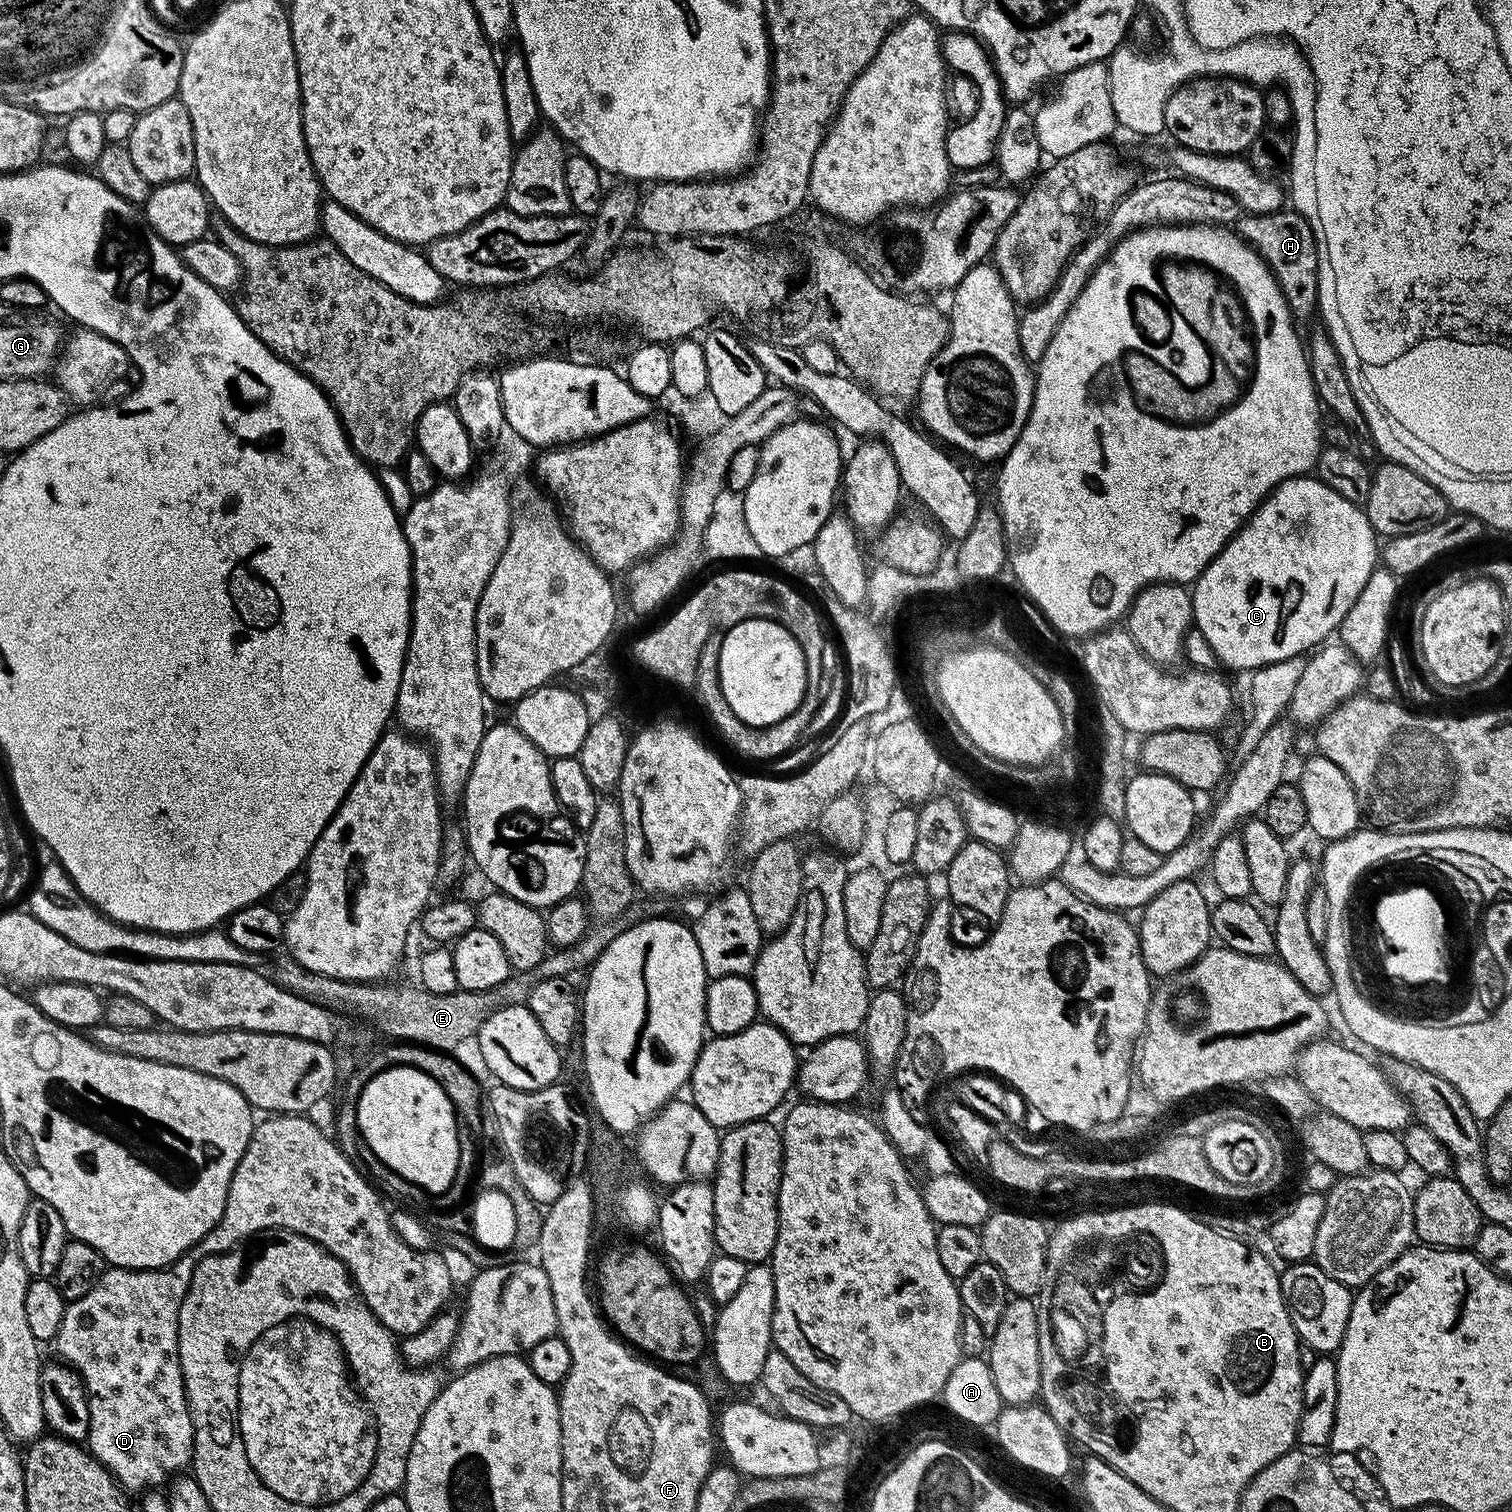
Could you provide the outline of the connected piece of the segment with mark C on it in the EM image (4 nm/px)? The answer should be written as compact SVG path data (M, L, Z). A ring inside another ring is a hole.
M1312 474L1284 480L1262 501L1254 515L1248 519L1247 524L1233 536L1232 541L1216 555L1216 558L1204 567L1204 573L1194 581L1194 587L1190 592L1194 627L1205 635L1217 661L1221 665L1225 664L1228 668L1255 670L1266 667L1268 664L1282 662L1283 659L1304 656L1308 652L1306 651L1307 648L1312 650L1323 645L1329 639L1327 636L1331 632L1333 635L1339 629L1340 623L1344 621L1350 610L1350 606L1354 606L1358 594L1362 594L1370 574L1378 567L1378 544L1376 548L1376 541L1378 541L1378 535L1372 528L1365 509L1361 505L1346 502L1346 498L1342 498L1342 494L1334 494L1334 490L1330 490L1330 486L1326 486Z

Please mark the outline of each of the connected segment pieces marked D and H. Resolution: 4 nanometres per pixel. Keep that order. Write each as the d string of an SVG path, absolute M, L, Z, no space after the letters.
M191 1255L179 1256L172 1264L164 1268L113 1268L109 1267L98 1278L98 1286L86 1294L86 1298L78 1298L71 1301L65 1307L62 1326L58 1326L58 1334L54 1341L54 1347L61 1361L72 1368L82 1378L84 1389L88 1395L90 1406L90 1430L86 1447L92 1457L100 1463L103 1468L115 1476L116 1483L124 1489L125 1493L143 1494L149 1489L159 1489L167 1485L169 1479L177 1474L183 1473L192 1462L192 1420L188 1417L188 1399L184 1393L184 1379L180 1369L180 1355L178 1354L178 1310L182 1306L182 1298L188 1292L188 1280L192 1277L192 1265L194 1263Z
M1281 210L1270 214L1244 214L1236 221L1235 231L1259 254L1274 274L1288 308L1297 321L1317 311L1318 246L1310 222L1295 210Z

